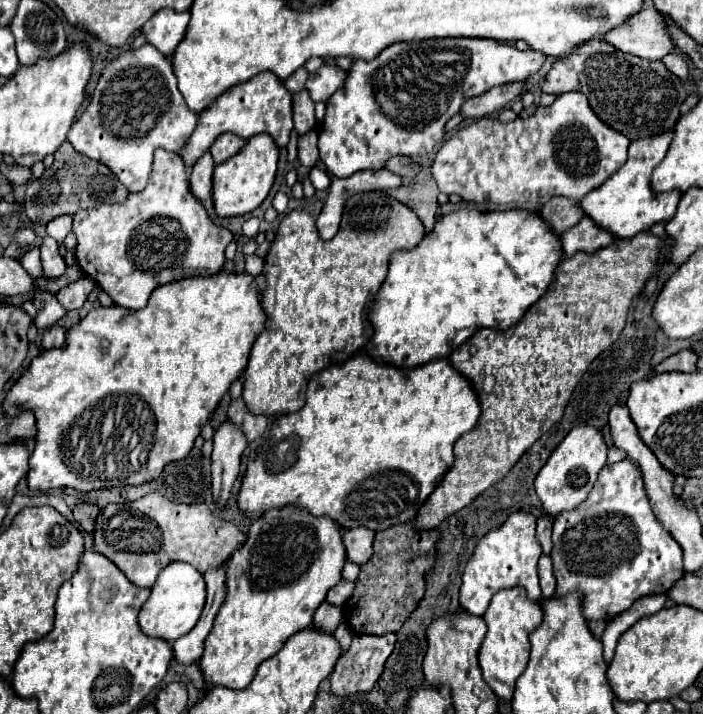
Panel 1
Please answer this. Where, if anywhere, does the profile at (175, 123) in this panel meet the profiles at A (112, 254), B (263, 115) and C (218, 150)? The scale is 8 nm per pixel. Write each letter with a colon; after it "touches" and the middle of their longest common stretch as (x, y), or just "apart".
A: touches (152, 166)
B: touches (190, 135)
C: apart

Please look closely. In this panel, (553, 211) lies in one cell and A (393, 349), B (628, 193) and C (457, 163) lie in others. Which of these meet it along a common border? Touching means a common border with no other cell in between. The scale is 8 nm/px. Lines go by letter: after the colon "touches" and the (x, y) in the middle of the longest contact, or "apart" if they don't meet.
A: touches (547, 223)
B: touches (582, 207)
C: touches (558, 196)

